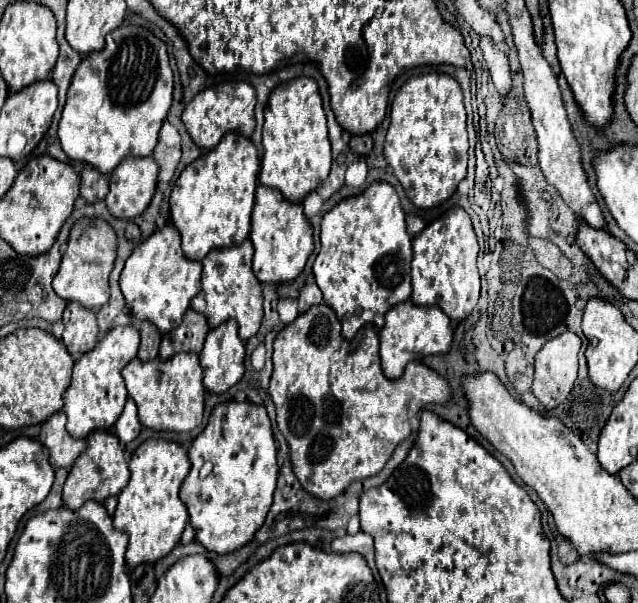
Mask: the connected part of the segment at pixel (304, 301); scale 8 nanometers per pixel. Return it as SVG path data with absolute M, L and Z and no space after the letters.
M305 284L299 292L299 298L297 298L297 304L299 304L299 312L305 312L309 310L311 306L315 304L321 304L323 302L323 296L321 296L321 290L317 284Z

